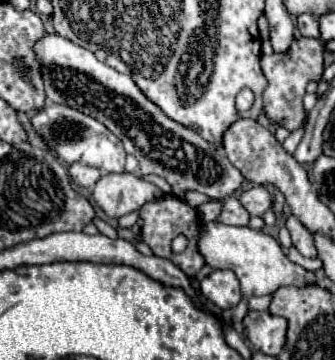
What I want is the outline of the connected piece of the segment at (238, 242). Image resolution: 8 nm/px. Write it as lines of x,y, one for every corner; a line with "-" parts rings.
208,222
202,224
202,234
198,238
198,250
204,256
206,264
212,268
228,268
232,270
242,286
242,300
232,309
222,312
221,318
224,322
242,327
242,321
248,312
248,300
252,296
264,296
274,292
280,286
306,286
306,284
316,284
316,278
312,272
306,272
302,266
294,264
288,260
288,256
282,252
280,244
260,232
252,230
248,226
226,226
220,222

